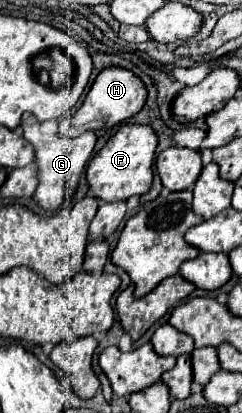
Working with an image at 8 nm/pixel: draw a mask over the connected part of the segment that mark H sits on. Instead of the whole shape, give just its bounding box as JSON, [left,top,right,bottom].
[70,65,146,137]

